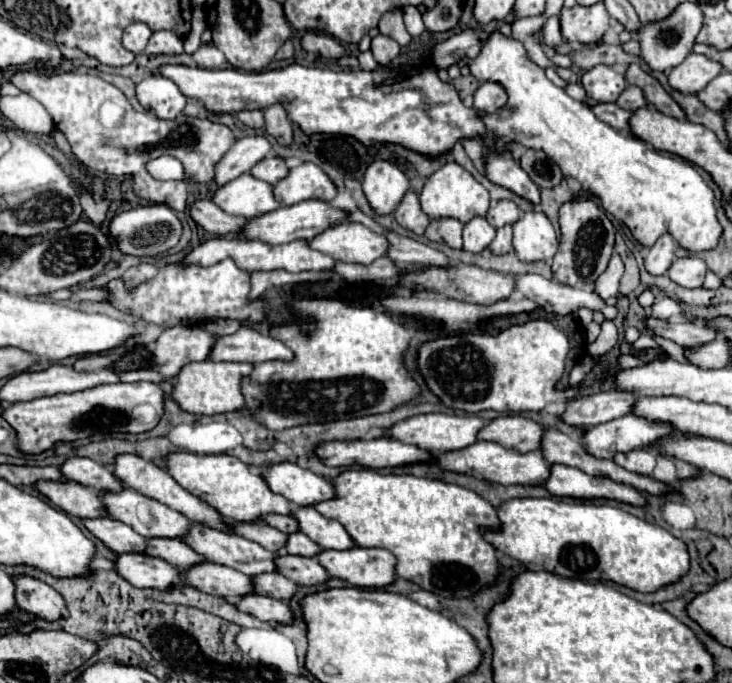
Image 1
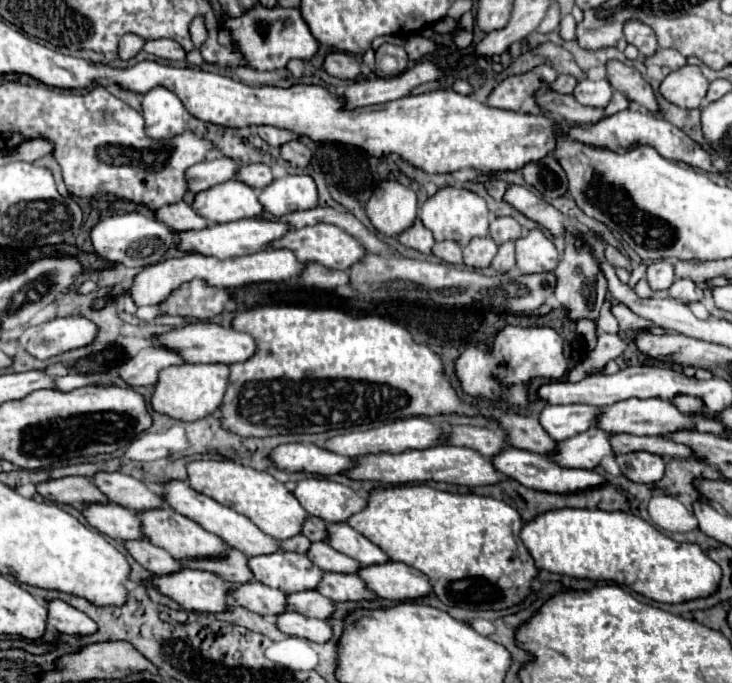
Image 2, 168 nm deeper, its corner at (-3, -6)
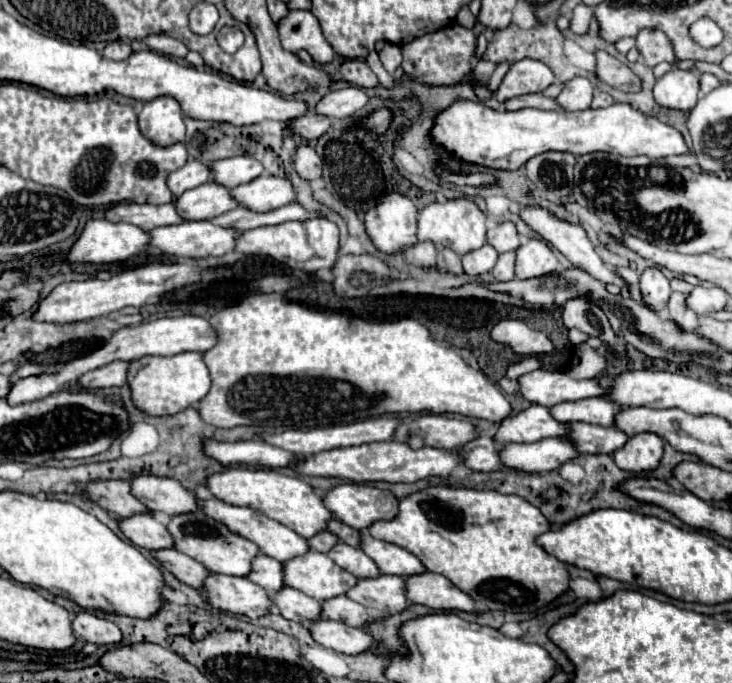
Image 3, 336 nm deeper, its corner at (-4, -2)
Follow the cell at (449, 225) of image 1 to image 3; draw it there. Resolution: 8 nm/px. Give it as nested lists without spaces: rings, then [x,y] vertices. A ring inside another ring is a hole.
[[[445,248],[437,254],[437,270],[441,272],[449,272],[449,274],[455,274],[455,276],[461,276],[463,274],[463,268],[461,268],[461,256],[455,254],[453,250]]]

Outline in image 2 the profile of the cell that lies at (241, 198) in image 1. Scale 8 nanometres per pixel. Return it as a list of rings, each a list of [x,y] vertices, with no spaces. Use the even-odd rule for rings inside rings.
[[[236,178],[228,180],[226,184],[218,184],[218,188],[198,192],[192,208],[202,212],[202,216],[206,216],[206,220],[212,224],[256,218],[264,214],[264,206],[258,200],[258,190]]]

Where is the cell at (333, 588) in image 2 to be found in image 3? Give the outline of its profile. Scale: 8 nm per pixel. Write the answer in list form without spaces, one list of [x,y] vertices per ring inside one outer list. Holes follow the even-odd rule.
[[[383,574],[375,580],[359,580],[359,584],[351,588],[347,596],[377,612],[399,614],[411,604],[405,596],[405,586],[405,578]]]

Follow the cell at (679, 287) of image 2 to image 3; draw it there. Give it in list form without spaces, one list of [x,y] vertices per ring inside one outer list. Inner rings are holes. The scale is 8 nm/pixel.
[[[673,292],[673,294],[671,294],[671,300],[669,300],[669,316],[671,316],[671,320],[673,320],[679,328],[693,332],[693,330],[697,330],[699,316],[697,316],[695,312],[691,312],[691,310],[683,304],[685,298],[687,298],[687,294],[681,294],[681,292]]]

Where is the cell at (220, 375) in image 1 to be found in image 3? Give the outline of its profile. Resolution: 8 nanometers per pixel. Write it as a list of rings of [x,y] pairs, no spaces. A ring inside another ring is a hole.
[[[181,352],[175,356],[143,356],[129,364],[127,384],[133,404],[149,416],[177,414],[183,408],[195,406],[211,388],[211,378],[199,352]]]

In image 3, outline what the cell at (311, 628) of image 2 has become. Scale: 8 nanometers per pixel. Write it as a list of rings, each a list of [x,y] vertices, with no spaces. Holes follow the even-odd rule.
[[[315,620],[309,626],[315,642],[325,648],[331,648],[341,654],[361,654],[369,648],[379,646],[379,642],[361,628],[351,628],[347,624],[339,624],[335,620]]]

